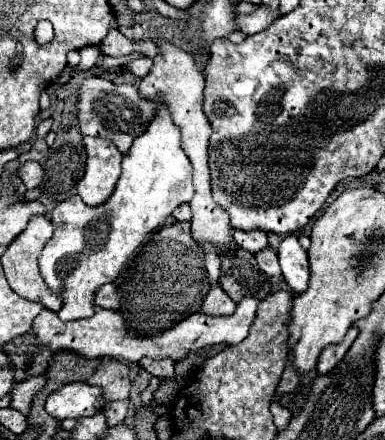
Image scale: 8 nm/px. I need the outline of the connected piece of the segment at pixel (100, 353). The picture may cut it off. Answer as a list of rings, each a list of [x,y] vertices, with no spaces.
[[[244,297],[234,315],[228,317],[210,317],[202,311],[186,317],[184,321],[176,323],[172,329],[166,329],[164,333],[158,333],[156,337],[136,337],[136,333],[128,333],[128,327],[124,323],[124,317],[116,311],[110,309],[102,309],[96,307],[94,315],[90,319],[80,319],[80,321],[70,321],[64,323],[58,319],[58,315],[50,309],[42,309],[42,313],[34,319],[34,331],[36,337],[42,345],[48,345],[54,351],[66,349],[66,351],[74,351],[78,355],[84,355],[88,359],[96,359],[96,357],[116,357],[116,359],[124,359],[130,363],[140,363],[140,359],[148,357],[148,359],[172,359],[174,363],[180,359],[186,359],[190,353],[196,355],[206,355],[208,349],[212,347],[232,347],[238,345],[246,335],[248,329],[254,321],[258,309],[258,301],[254,297]]]

